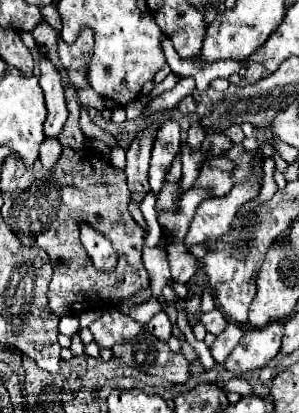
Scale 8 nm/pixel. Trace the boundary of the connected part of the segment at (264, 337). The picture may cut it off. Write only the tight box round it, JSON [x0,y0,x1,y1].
[225,322,283,374]

